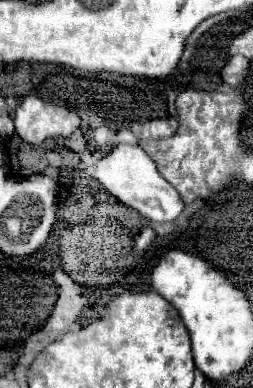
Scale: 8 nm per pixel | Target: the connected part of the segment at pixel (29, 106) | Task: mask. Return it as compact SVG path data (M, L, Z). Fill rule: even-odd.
M26 96L16 110L16 134L28 144L42 144L52 136L68 136L80 126L76 112L44 102L36 96Z

